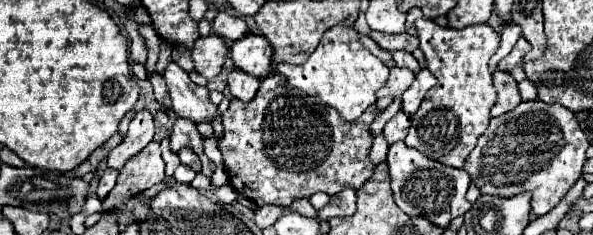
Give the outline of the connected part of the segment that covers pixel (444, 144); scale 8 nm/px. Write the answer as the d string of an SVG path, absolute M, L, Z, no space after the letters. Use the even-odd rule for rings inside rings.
M421 17L415 21L421 51L427 59L427 69L435 75L437 85L431 87L415 117L405 143L425 157L431 157L449 167L463 167L471 149L475 149L481 133L491 121L491 105L495 105L495 87L489 73L489 59L501 43L501 35L487 23L471 25L461 31L441 27L435 21Z

